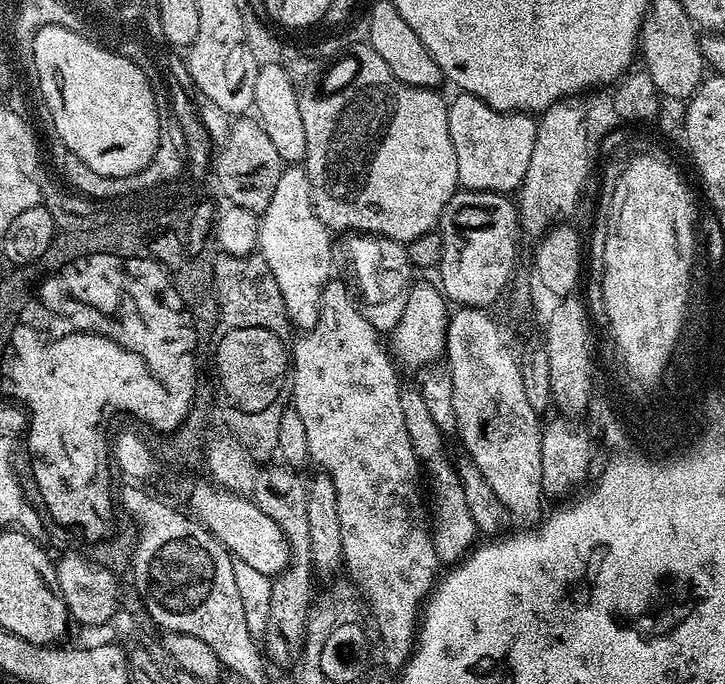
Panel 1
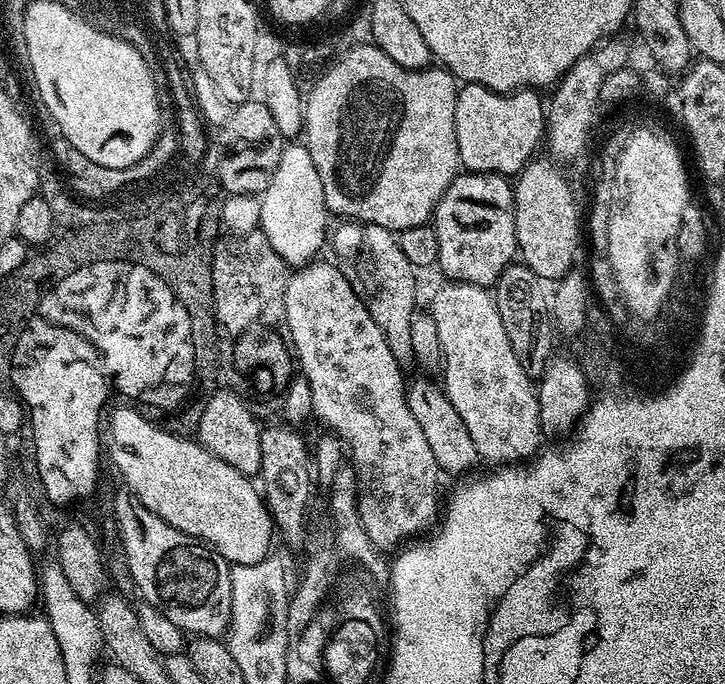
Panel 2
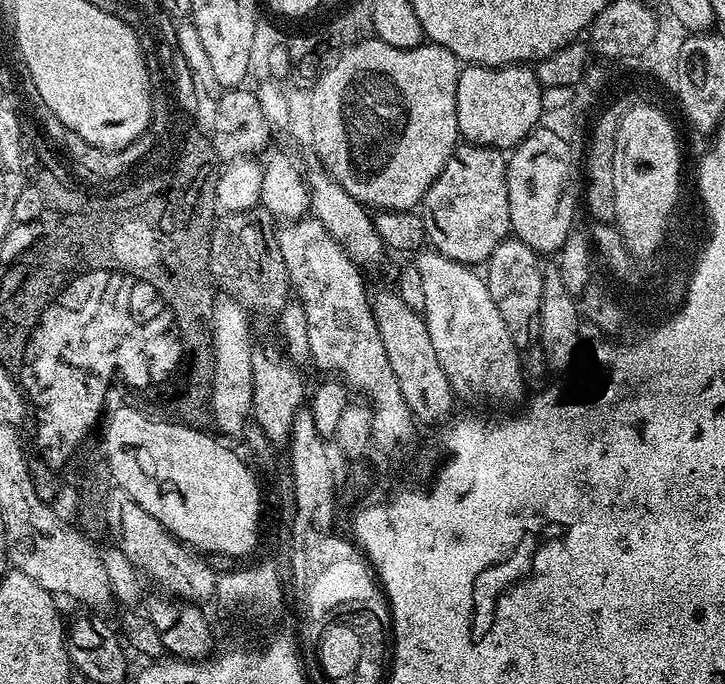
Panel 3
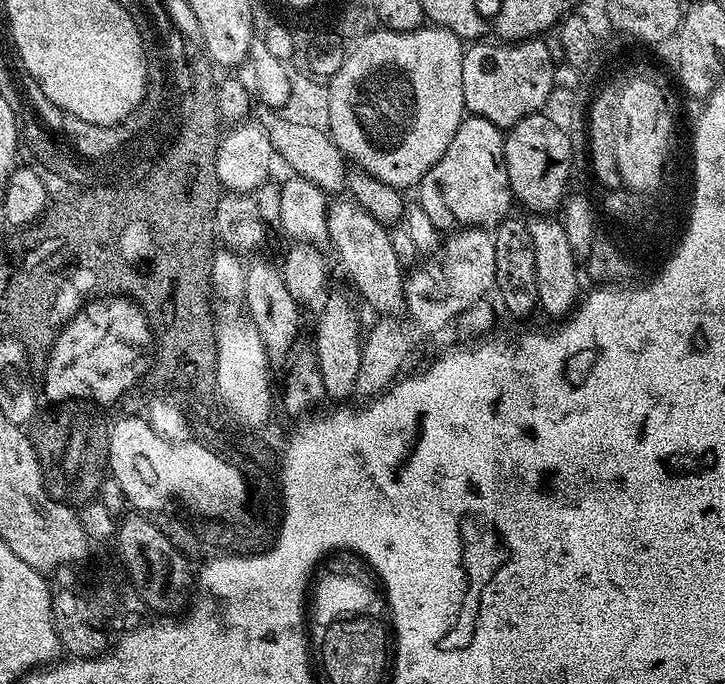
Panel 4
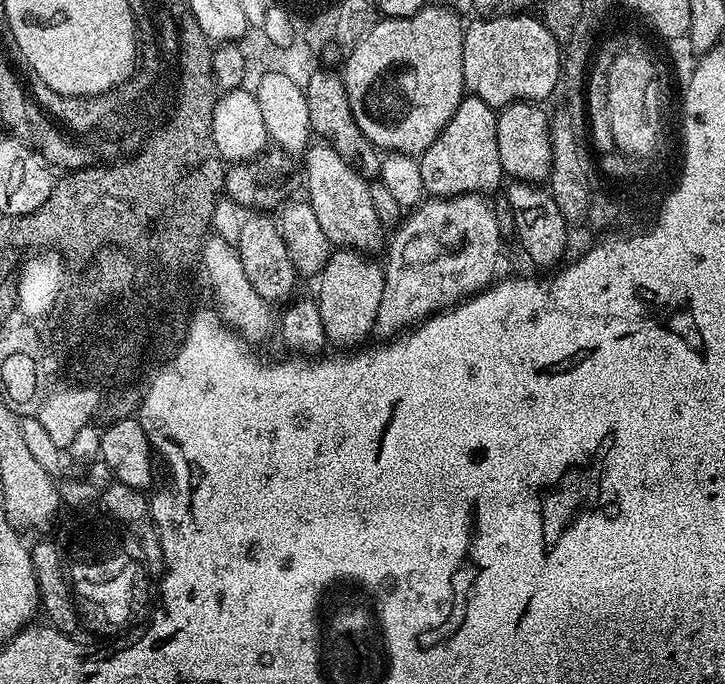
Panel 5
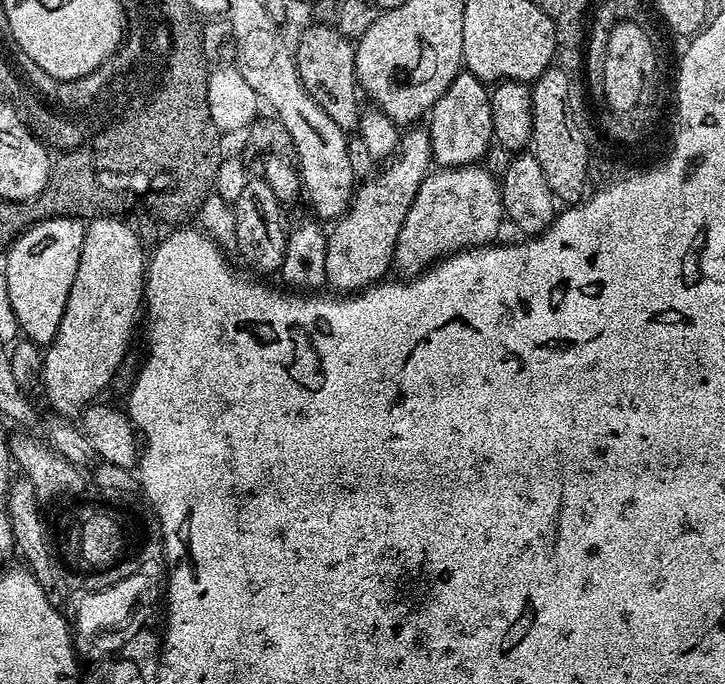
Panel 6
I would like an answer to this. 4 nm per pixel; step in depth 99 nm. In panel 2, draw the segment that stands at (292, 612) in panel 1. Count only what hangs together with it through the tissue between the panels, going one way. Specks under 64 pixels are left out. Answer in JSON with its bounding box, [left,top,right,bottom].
[258,423,314,549]

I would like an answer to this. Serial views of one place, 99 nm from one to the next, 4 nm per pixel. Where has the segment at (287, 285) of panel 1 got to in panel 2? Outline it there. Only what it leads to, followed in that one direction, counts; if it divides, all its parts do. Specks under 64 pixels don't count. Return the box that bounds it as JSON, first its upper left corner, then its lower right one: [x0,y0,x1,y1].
[259,142,330,267]

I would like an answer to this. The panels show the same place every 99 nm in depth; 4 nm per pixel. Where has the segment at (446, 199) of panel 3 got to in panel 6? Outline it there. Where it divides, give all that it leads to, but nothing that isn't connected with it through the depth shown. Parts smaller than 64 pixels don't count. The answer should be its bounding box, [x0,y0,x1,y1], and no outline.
[426,70,493,168]

